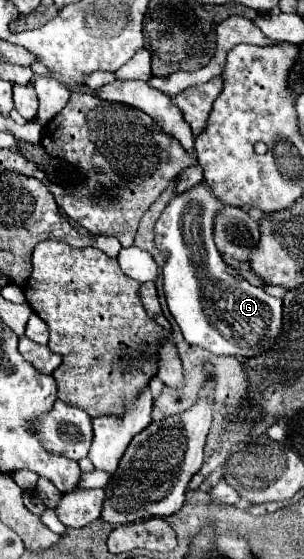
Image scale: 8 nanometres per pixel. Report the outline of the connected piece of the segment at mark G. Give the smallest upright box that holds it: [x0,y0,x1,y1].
[156,183,282,357]

